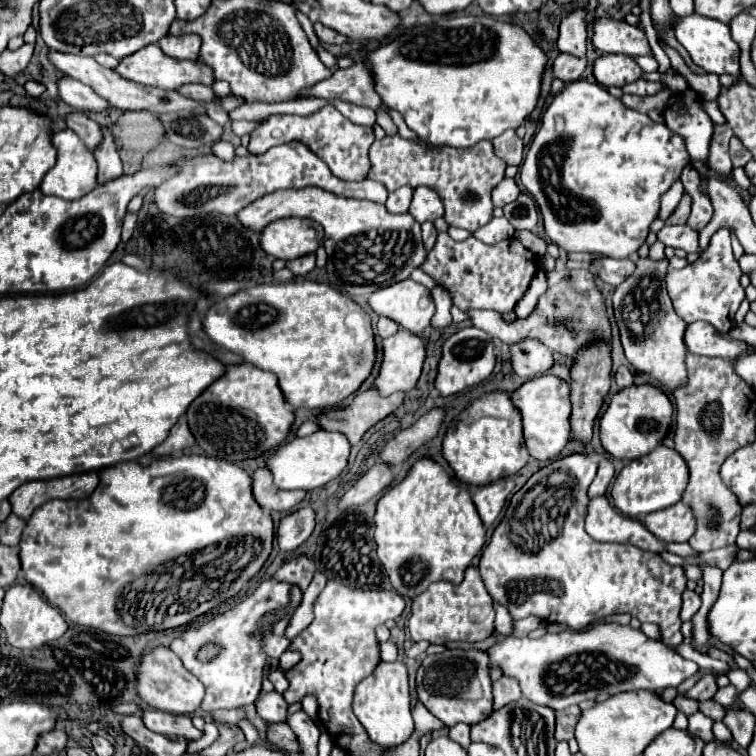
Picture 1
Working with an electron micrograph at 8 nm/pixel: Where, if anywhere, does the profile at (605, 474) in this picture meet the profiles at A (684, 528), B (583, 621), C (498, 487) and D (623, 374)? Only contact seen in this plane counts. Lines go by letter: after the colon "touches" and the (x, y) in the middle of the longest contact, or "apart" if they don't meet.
A: apart
B: touches (592, 479)
C: apart
D: apart

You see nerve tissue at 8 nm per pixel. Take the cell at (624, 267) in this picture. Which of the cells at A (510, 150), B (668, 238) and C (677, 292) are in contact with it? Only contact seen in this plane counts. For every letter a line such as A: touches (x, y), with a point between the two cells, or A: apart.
A: apart
B: apart
C: apart

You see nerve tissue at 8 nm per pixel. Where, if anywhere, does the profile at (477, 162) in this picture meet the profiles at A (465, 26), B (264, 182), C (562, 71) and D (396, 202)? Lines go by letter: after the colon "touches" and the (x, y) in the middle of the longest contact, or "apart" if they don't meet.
A: touches (462, 147)
B: touches (380, 182)
C: apart
D: touches (402, 186)

